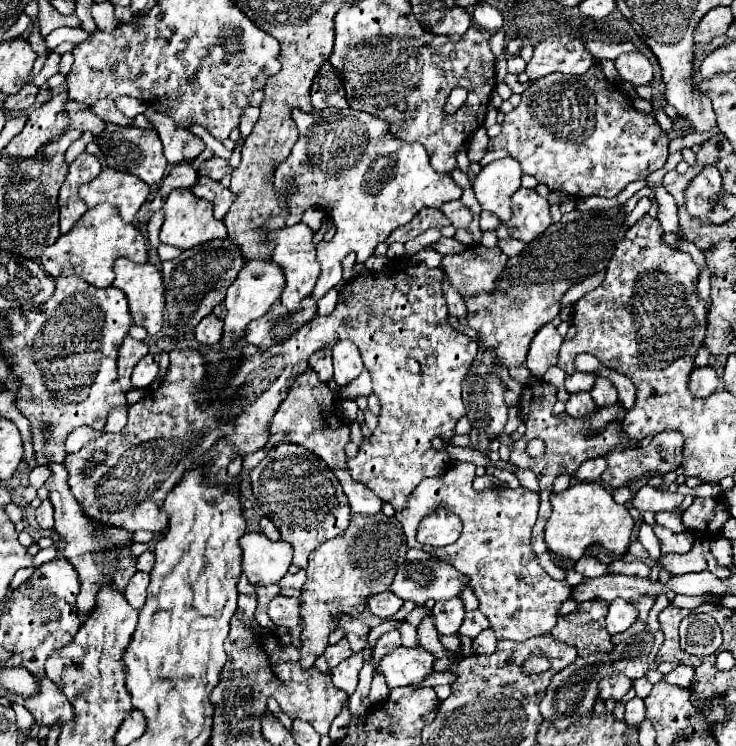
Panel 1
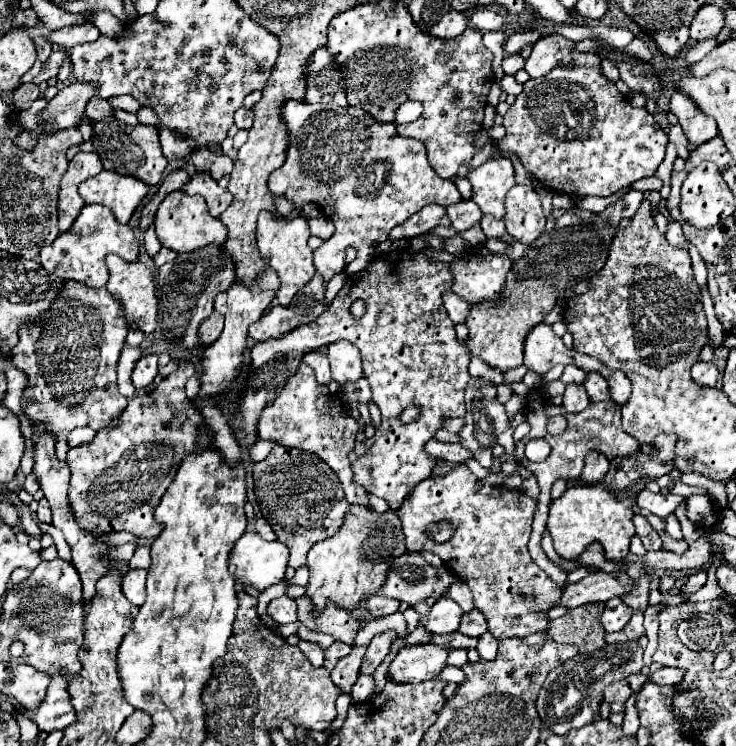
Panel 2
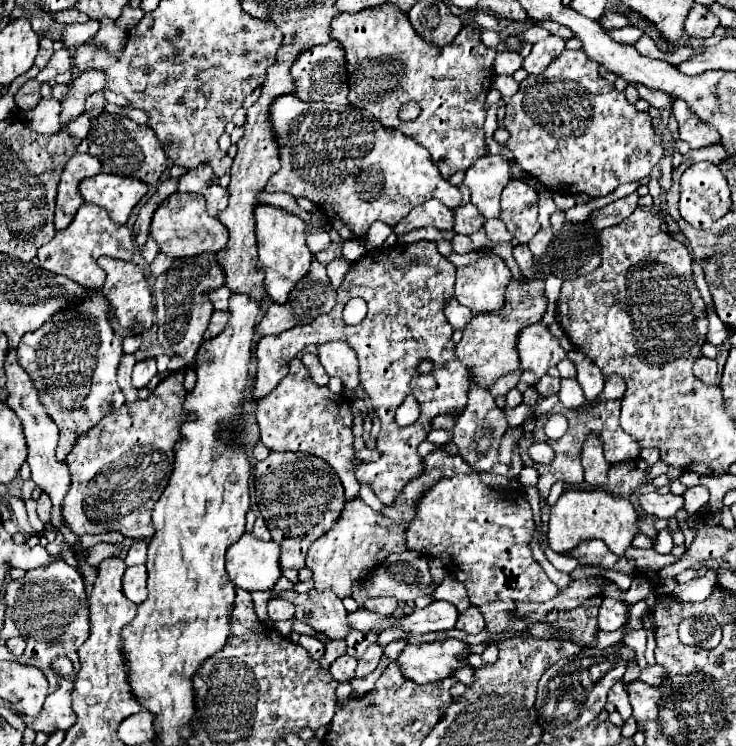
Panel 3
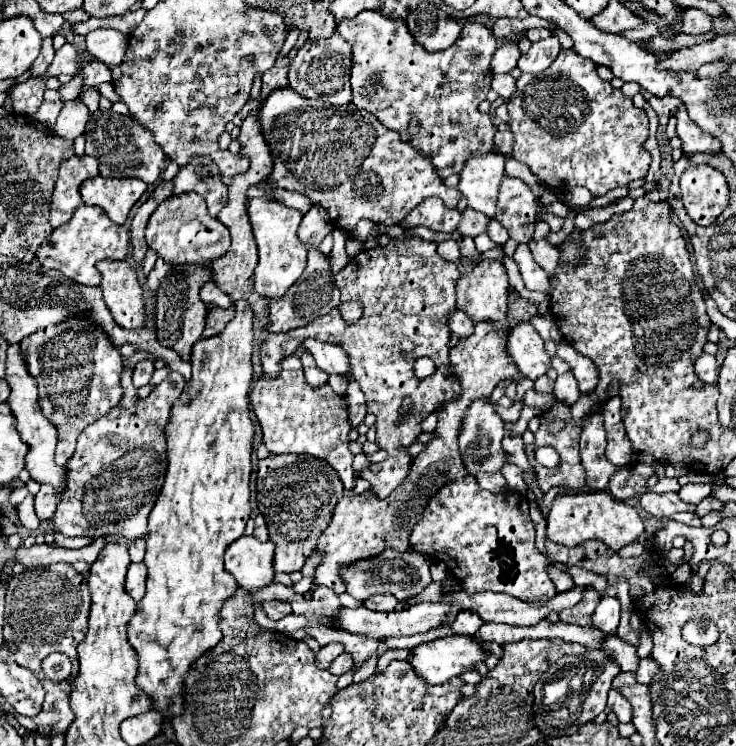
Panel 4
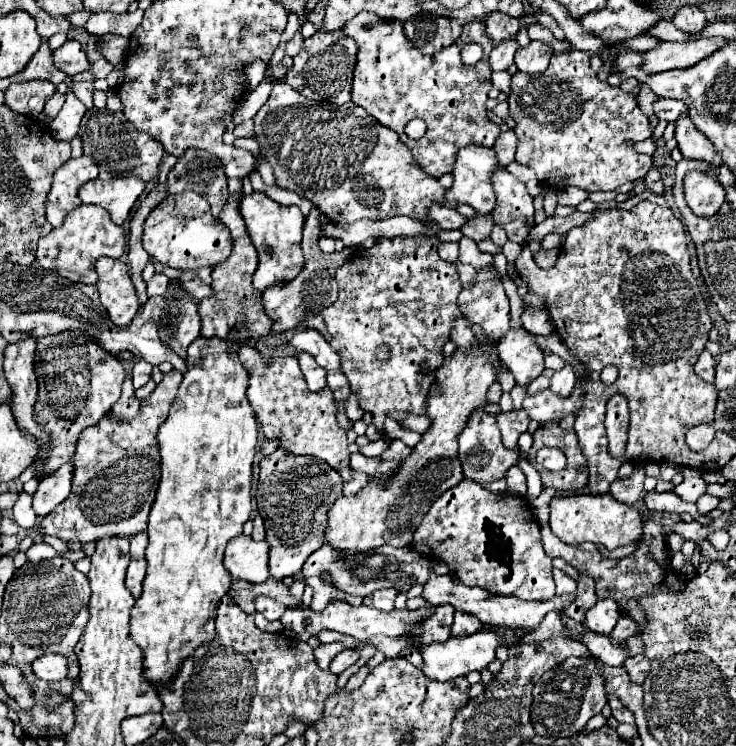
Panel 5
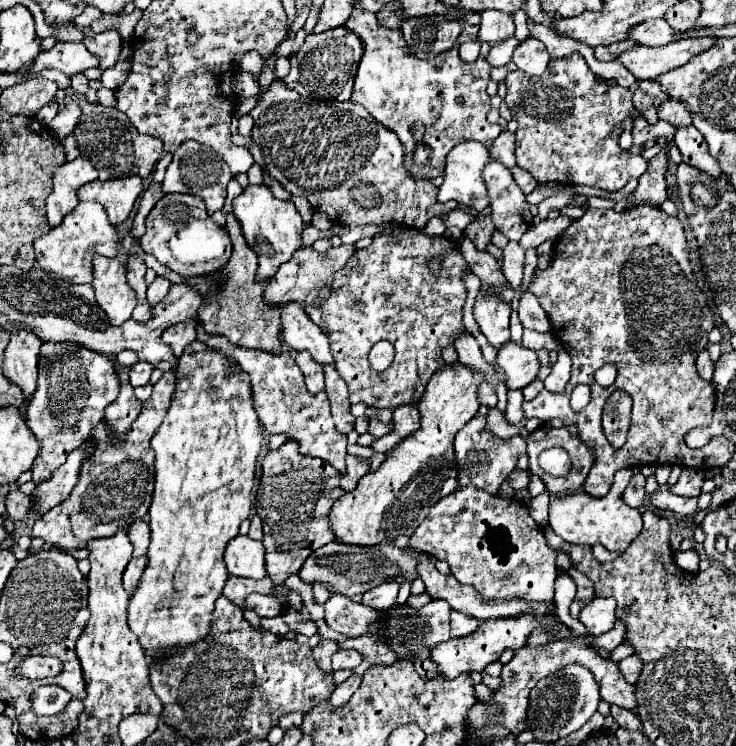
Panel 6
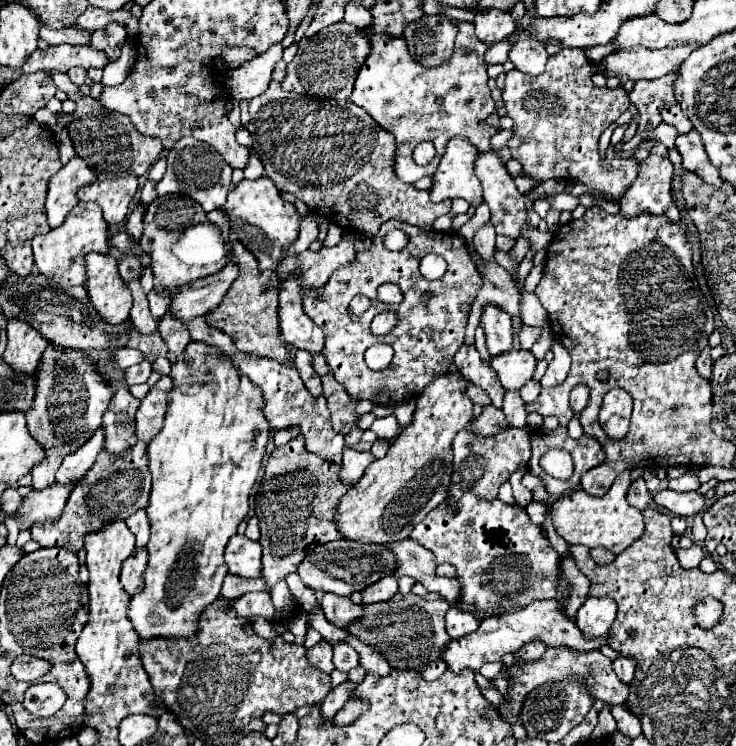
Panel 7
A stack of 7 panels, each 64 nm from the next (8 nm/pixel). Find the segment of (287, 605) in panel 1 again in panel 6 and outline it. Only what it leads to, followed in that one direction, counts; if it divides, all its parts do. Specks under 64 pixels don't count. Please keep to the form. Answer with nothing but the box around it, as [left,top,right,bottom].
[246,594,282,618]

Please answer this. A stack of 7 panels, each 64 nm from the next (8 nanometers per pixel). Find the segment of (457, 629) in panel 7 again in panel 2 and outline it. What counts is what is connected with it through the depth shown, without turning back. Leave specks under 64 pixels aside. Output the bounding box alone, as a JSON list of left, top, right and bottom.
[458,608,486,636]

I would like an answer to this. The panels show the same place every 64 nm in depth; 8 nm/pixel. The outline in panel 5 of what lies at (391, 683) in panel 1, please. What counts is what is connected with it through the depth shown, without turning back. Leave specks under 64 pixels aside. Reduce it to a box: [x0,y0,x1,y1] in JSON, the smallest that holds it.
[422,628,520,682]

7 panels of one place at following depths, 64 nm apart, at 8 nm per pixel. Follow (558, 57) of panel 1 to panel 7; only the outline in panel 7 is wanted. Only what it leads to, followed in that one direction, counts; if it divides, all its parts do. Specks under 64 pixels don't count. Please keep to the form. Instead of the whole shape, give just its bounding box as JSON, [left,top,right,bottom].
[508,38,548,76]

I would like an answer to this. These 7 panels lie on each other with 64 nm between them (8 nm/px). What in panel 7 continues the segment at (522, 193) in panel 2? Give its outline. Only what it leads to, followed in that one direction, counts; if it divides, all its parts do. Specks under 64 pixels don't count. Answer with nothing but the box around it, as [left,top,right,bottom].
[474,152,526,240]

